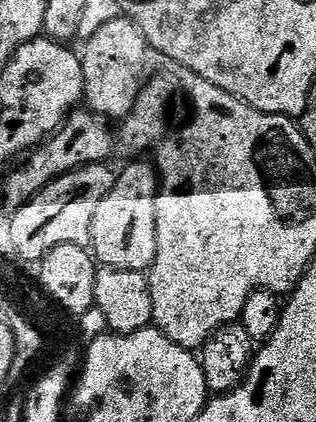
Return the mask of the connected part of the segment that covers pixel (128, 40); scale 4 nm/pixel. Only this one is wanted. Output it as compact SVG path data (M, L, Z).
M127 18L106 22L98 31L87 37L88 44L82 51L84 65L84 96L87 107L97 116L112 122L123 121L132 113L136 97L149 78L164 74L170 68L170 61L161 52L150 46L139 26Z

